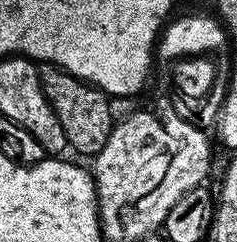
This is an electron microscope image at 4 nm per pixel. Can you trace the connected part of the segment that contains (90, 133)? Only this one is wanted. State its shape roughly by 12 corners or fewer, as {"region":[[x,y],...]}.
{"region":[[57,66],[41,88],[68,147],[94,156],[116,119],[110,97]]}

